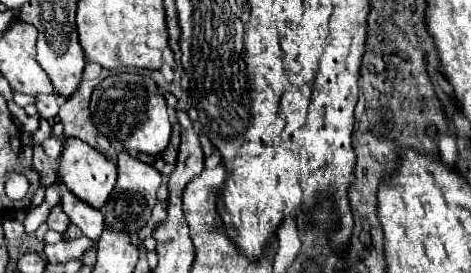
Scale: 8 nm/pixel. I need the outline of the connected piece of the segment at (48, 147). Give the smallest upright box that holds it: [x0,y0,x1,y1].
[43,139,63,161]

